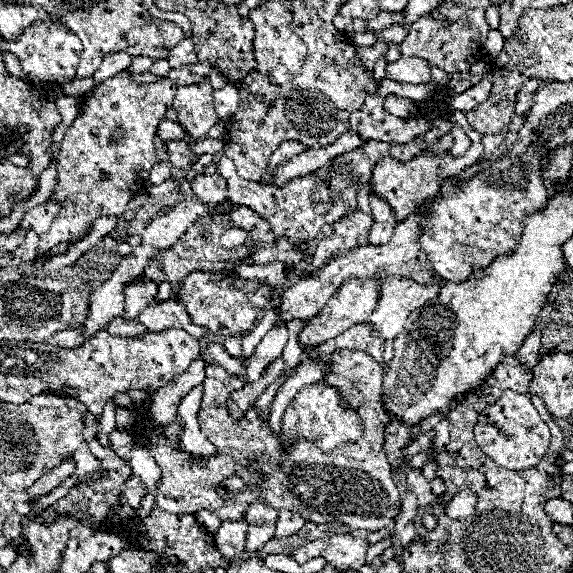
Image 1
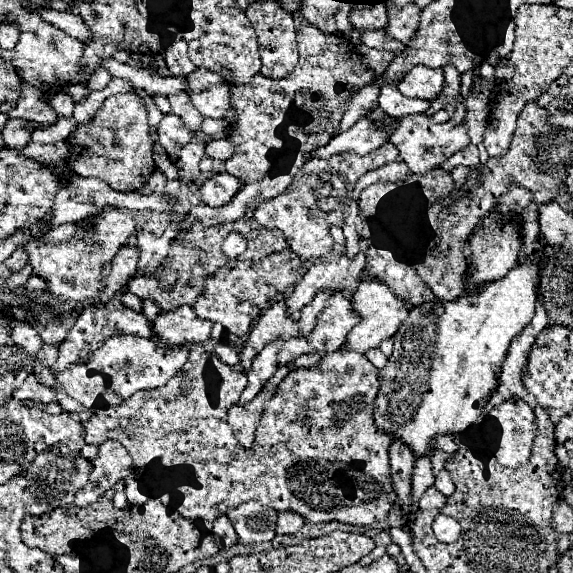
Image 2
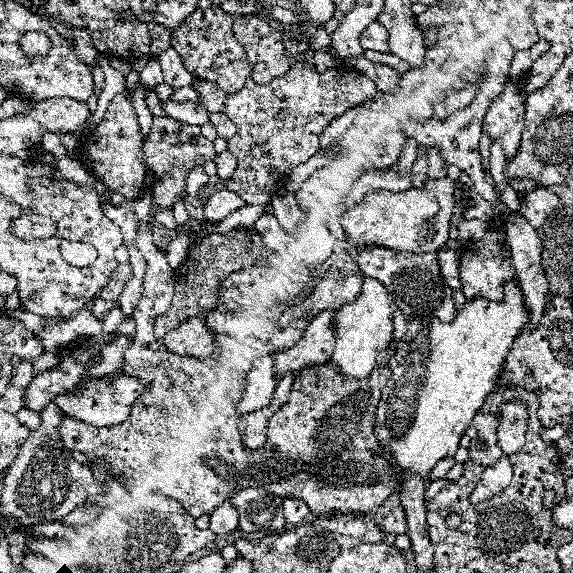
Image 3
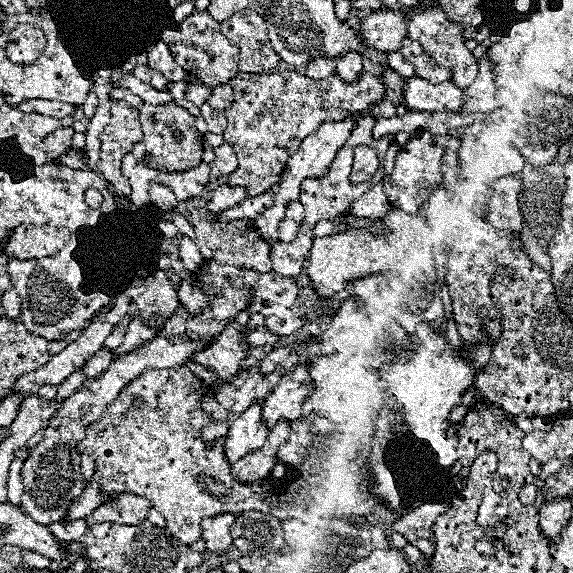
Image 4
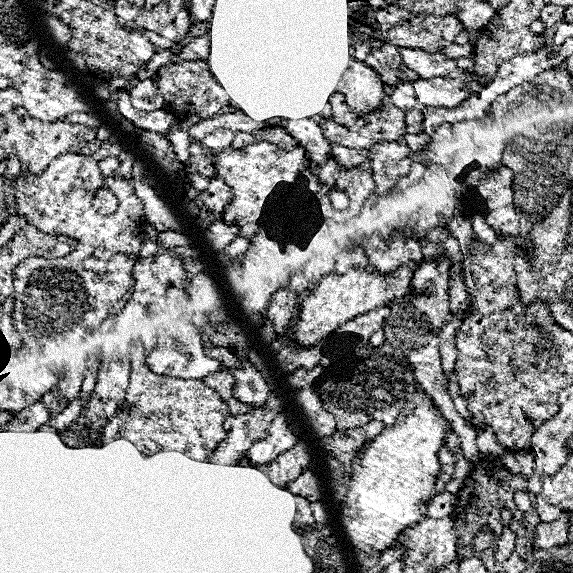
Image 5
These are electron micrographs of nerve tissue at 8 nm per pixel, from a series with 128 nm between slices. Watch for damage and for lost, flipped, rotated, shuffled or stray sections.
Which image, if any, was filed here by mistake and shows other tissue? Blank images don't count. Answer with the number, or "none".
none

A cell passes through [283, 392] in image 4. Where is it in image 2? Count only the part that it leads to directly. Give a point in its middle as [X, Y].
[337, 319]

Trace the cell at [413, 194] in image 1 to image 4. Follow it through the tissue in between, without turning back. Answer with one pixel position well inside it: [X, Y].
[355, 253]

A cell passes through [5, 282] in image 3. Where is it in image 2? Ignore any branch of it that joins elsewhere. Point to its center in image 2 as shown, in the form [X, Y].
[20, 259]

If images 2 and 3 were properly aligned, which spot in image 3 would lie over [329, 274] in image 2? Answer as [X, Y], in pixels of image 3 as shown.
[335, 265]

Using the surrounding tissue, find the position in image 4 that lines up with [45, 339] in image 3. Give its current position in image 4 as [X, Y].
[57, 345]

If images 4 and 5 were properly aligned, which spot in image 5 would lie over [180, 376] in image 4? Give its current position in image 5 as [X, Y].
[210, 364]

